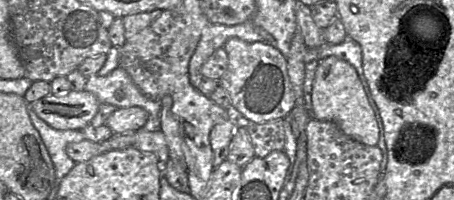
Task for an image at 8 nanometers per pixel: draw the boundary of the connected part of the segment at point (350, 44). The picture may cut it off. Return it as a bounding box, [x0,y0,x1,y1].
[318,38,378,110]

